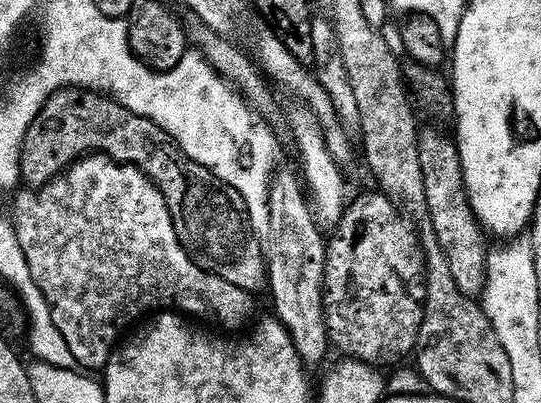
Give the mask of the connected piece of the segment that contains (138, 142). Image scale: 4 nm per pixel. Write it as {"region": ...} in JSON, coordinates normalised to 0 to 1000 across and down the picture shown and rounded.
{"region":[[[111,221],[92,246],[85,246],[85,256],[74,268],[55,315],[44,328],[44,352],[37,357],[33,412],[37,409],[37,429],[44,437],[43,457],[52,464],[78,462],[113,437],[126,412],[150,390],[174,380],[189,380],[194,390],[231,409],[248,409],[279,444],[311,506],[336,613],[355,635],[362,655],[372,658],[384,677],[418,692],[418,702],[433,702],[433,712],[457,722],[490,715],[492,653],[484,630],[484,608],[482,600],[481,608],[473,600],[475,581],[458,546],[458,521],[451,516],[447,484],[366,407],[340,404],[340,412],[333,412],[325,402],[327,362],[301,320],[292,318],[277,295],[242,280],[238,270],[192,238],[190,231],[159,221]]]}

